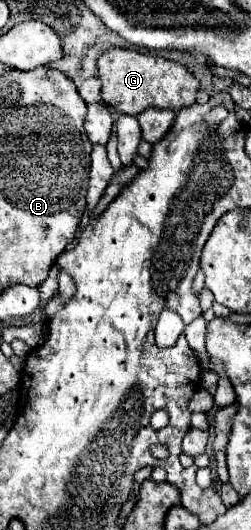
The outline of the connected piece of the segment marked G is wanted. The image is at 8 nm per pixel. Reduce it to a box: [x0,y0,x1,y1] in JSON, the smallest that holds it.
[97,49,199,115]

